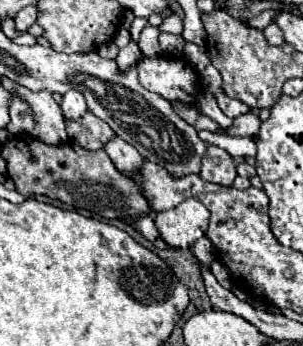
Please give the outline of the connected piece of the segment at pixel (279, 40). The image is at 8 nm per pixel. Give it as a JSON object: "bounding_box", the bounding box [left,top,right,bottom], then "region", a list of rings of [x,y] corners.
{"bounding_box":[265,23,285,45],"region":[[[273,23],[273,25],[269,25],[265,31],[265,37],[267,37],[267,41],[271,43],[271,45],[283,45],[285,43],[285,39],[283,39],[283,31]]]}

